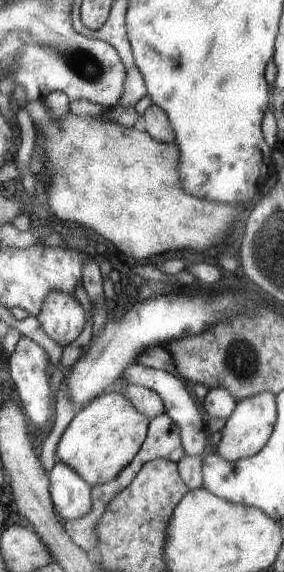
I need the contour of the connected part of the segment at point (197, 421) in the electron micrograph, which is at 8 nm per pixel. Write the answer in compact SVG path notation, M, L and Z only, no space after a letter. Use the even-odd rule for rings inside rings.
M131 364L123 376L127 383L133 382L133 384L139 384L139 386L145 386L154 392L157 392L163 402L165 402L165 413L175 422L177 426L181 428L182 444L186 450L187 456L199 456L205 452L207 448L207 437L210 436L206 423L203 423L203 416L201 416L201 410L195 402L195 398L191 396L191 392L187 390L185 382L181 380L181 376L177 376L176 372L165 371L160 369L153 369L141 364Z

